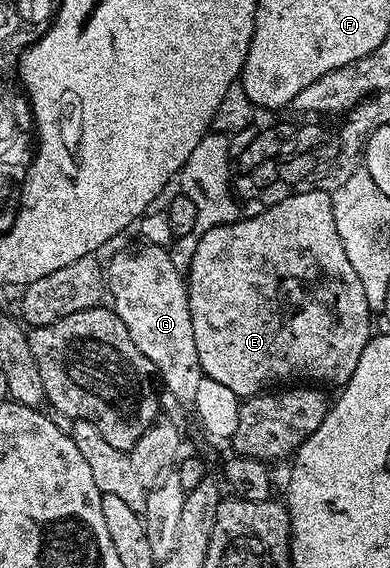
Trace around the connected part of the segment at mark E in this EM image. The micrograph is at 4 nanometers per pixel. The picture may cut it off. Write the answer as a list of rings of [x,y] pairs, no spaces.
[[[310,190],[309,193],[293,191],[292,196],[284,196],[277,204],[269,203],[262,214],[244,216],[233,224],[223,224],[214,230],[206,230],[200,236],[198,250],[186,270],[190,318],[194,322],[194,346],[198,346],[198,362],[205,377],[220,382],[232,390],[239,398],[247,398],[263,393],[269,386],[276,386],[279,380],[292,382],[320,382],[343,385],[354,374],[354,366],[360,360],[362,350],[373,335],[373,313],[366,302],[366,293],[362,290],[362,281],[354,274],[346,250],[342,250],[342,238],[338,238],[338,226],[334,226],[334,206],[331,195],[322,190]]]

